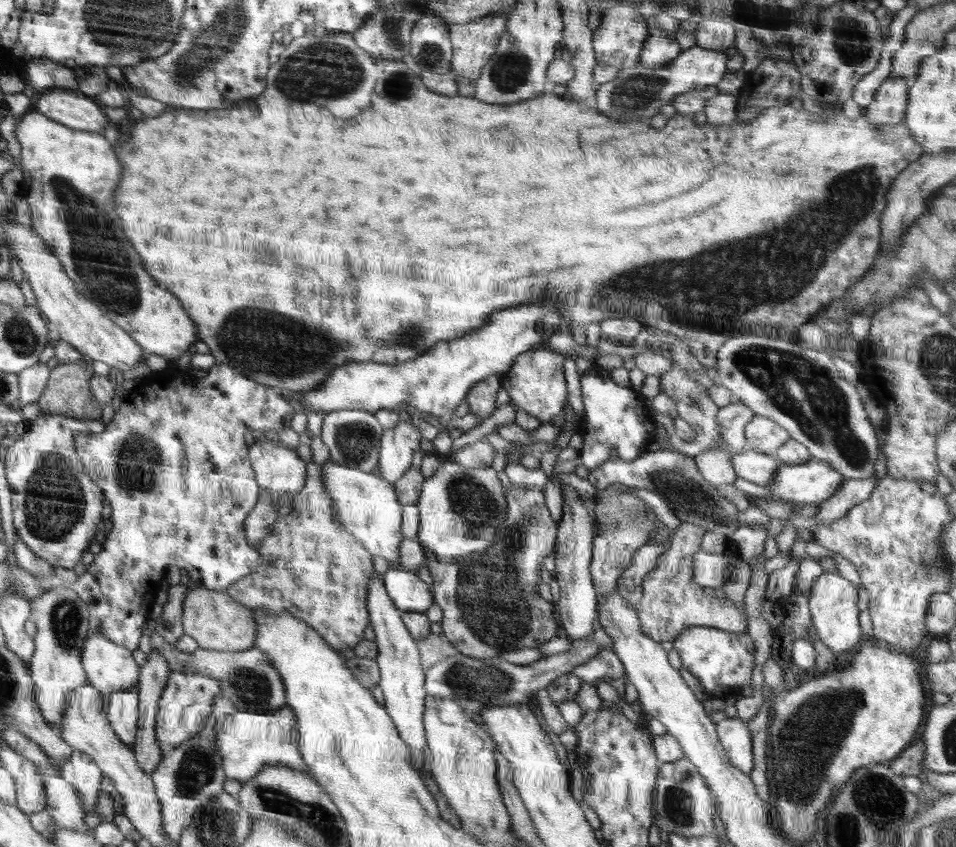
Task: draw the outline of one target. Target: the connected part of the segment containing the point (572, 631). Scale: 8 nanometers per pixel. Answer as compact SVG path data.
M561 484L564 508L562 520L557 526L558 551L556 552L556 581L560 598L556 604L556 615L561 635L571 641L587 638L597 627L597 590L594 588L590 564L593 554L592 519L588 507L580 500L572 486Z

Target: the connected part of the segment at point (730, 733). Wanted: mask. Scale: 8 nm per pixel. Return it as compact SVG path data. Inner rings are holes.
M739 717L723 719L715 724L720 744L725 748L730 763L740 772L750 775L753 770L753 744L752 735L750 734L747 724Z

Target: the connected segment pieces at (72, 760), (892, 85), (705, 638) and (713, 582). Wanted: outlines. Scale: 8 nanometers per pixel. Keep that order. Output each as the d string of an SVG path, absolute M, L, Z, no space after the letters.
M73 749L61 775L75 788L83 808L92 810L101 791L101 780L104 776L92 758L85 752Z
M889 77L878 87L874 100L867 106L865 116L877 126L898 124L905 118L910 81Z
M689 627L672 642L673 649L680 655L683 669L696 676L702 683L705 692L710 696L728 697L739 693L746 686L753 688L751 683L754 668L754 641L744 630L740 633L730 633L713 627Z
M698 551L692 557L693 579L701 587L709 586L721 588L729 580L730 565L737 560L728 551L722 554L712 554L705 551Z

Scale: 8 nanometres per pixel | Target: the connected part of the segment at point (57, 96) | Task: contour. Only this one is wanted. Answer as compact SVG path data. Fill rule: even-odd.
M48 90L36 95L34 110L70 128L104 133L104 126L114 124L96 99L74 90Z

